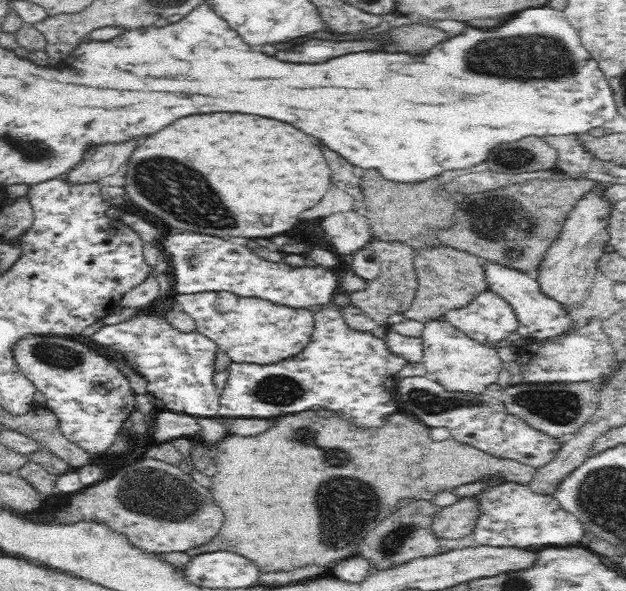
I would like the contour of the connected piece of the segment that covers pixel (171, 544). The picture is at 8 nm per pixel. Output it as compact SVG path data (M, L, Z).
M142 458L135 464L125 465L113 478L84 487L72 496L71 508L83 514L83 518L96 518L106 522L111 528L126 534L135 546L147 552L187 552L190 548L207 544L215 538L223 524L223 512L215 506L211 492L177 465L165 461Z

